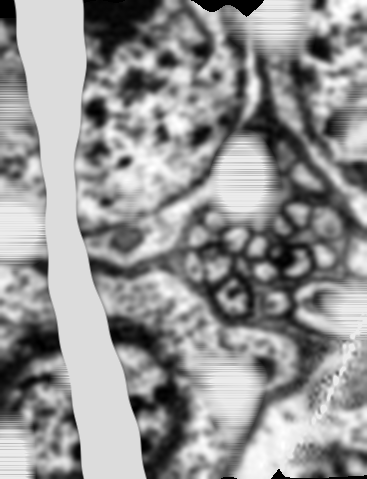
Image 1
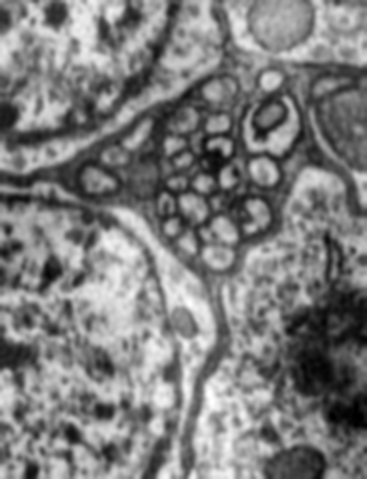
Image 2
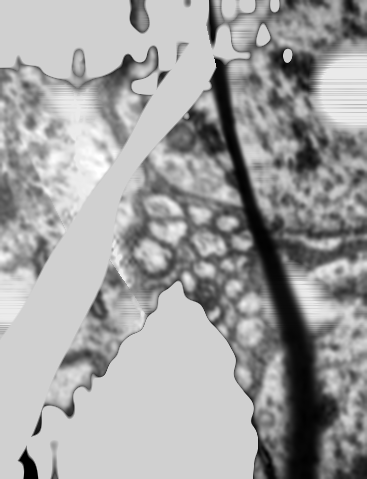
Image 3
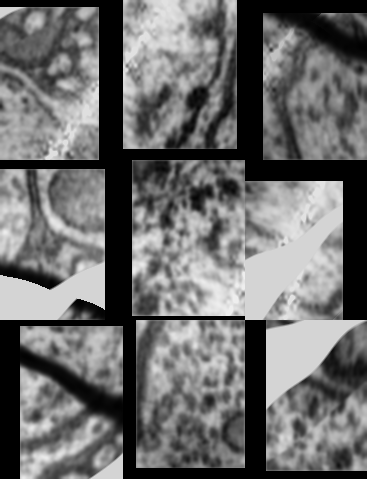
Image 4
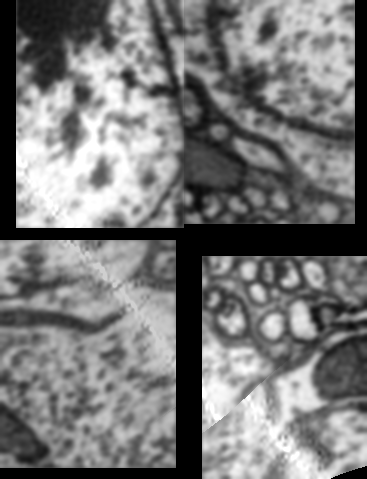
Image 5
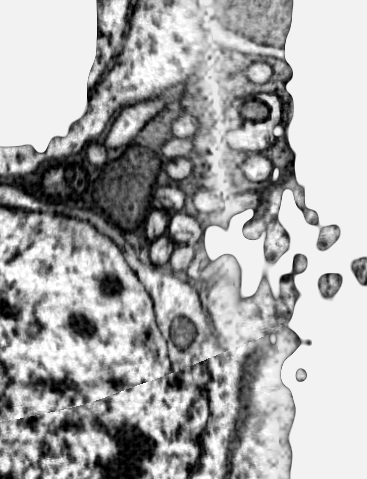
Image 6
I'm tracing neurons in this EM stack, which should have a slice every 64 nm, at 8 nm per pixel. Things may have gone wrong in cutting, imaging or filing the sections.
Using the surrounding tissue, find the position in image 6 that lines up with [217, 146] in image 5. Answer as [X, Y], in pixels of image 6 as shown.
[110, 165]

